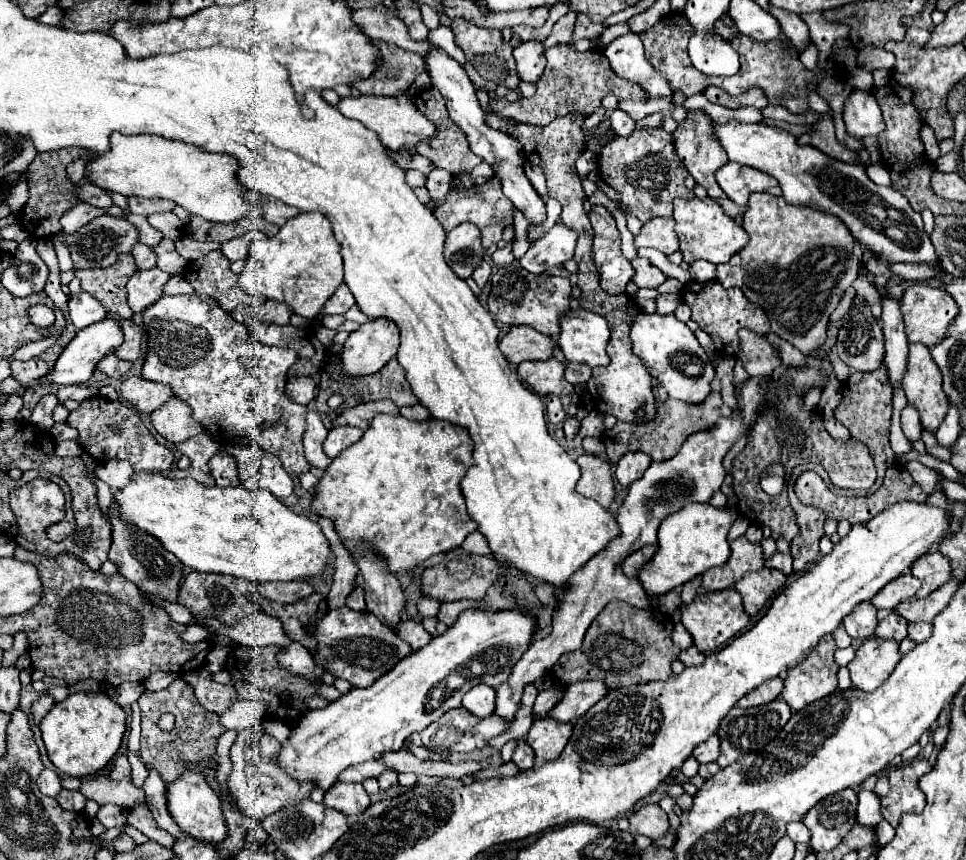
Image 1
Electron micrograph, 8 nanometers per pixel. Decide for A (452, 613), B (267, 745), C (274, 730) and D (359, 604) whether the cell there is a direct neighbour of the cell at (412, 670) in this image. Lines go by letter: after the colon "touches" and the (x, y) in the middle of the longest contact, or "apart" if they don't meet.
A: touches (457, 617)
B: touches (276, 754)
C: touches (288, 736)
D: apart

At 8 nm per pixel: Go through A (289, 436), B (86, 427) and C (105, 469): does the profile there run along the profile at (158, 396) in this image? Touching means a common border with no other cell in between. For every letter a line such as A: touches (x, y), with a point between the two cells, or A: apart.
A: touches (159, 382)
B: touches (130, 405)
C: apart

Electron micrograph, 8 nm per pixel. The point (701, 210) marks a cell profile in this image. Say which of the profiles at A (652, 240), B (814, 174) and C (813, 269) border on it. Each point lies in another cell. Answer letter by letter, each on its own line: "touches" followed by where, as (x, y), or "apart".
A: touches (675, 233)
B: apart
C: touches (738, 250)

